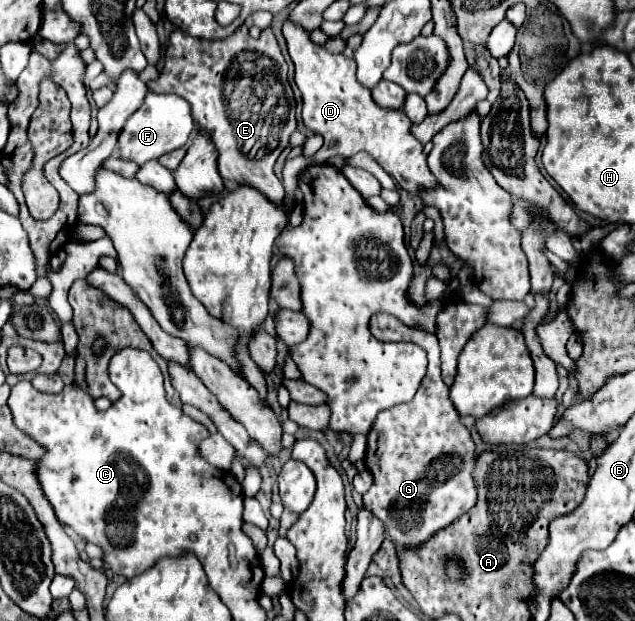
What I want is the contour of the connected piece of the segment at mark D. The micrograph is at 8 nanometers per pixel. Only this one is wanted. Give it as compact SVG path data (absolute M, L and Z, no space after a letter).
M285 22L283 36L287 40L289 56L295 64L295 84L303 96L303 124L311 132L319 132L325 142L313 156L297 156L285 162L283 168L284 202L289 207L289 219L295 204L295 186L299 174L311 164L323 164L333 156L353 156L357 152L367 152L371 158L391 174L401 188L411 194L419 192L419 186L435 186L435 178L427 168L427 156L423 154L423 144L411 134L411 120L403 110L381 108L373 102L371 90L361 86L355 78L355 60L343 54L329 54L321 46L309 40L309 32Z

